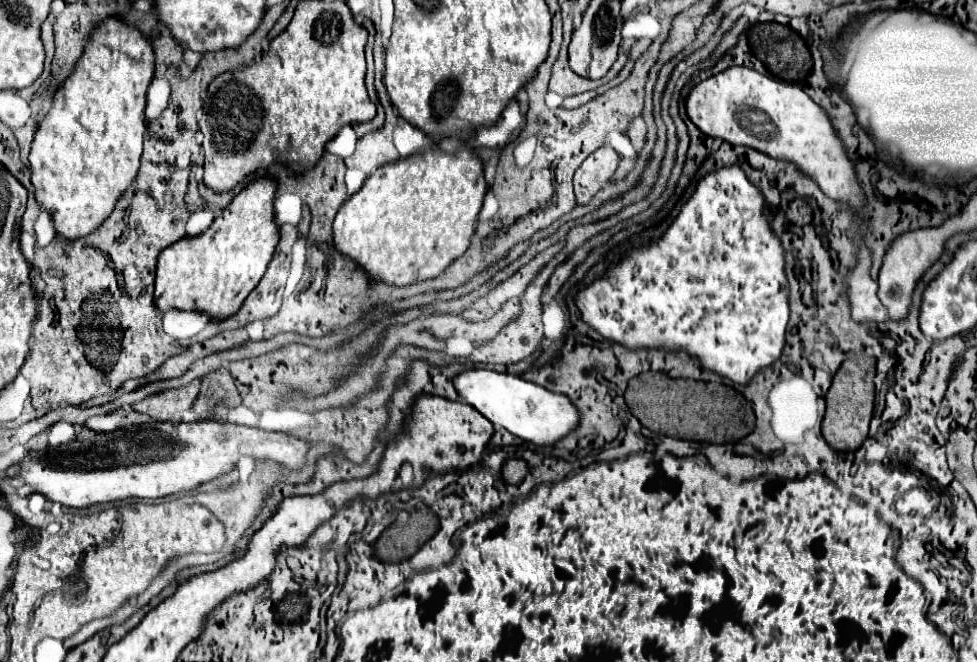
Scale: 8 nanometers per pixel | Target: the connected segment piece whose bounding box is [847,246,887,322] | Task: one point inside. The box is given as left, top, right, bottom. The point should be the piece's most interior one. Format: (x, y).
(862, 291)

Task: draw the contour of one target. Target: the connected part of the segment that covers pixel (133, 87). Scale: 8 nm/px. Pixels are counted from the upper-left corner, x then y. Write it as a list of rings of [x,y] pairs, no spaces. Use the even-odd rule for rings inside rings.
[[[101,20],[93,28],[91,38],[89,38],[89,42],[83,48],[83,56],[77,60],[73,72],[65,78],[65,82],[61,84],[61,88],[57,88],[57,92],[53,96],[53,102],[51,102],[51,108],[49,108],[47,116],[43,118],[43,122],[39,124],[37,132],[35,132],[35,140],[31,144],[31,154],[29,154],[29,164],[31,164],[31,170],[33,170],[31,182],[35,186],[35,198],[41,204],[41,208],[45,208],[45,210],[49,210],[53,214],[55,230],[57,230],[59,236],[63,236],[67,240],[75,240],[79,236],[87,236],[93,230],[97,230],[101,226],[101,222],[111,214],[117,198],[127,190],[127,186],[137,176],[139,158],[141,158],[141,146],[143,146],[143,136],[145,136],[145,130],[147,130],[147,122],[145,122],[145,106],[147,106],[147,100],[145,100],[145,94],[147,94],[147,88],[149,88],[149,84],[153,80],[153,74],[155,74],[155,54],[153,54],[151,42],[149,40],[143,40],[143,34],[135,26],[127,24],[125,20]]]

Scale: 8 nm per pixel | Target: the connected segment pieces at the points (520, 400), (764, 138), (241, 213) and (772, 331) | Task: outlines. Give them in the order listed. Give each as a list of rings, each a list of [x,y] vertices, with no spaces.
[[[463,370],[457,376],[453,376],[455,390],[461,398],[461,402],[471,404],[477,412],[481,412],[493,426],[501,426],[513,436],[519,436],[527,442],[539,444],[539,446],[551,446],[557,440],[561,440],[565,434],[569,434],[577,422],[577,410],[569,402],[567,396],[549,392],[533,382],[527,382],[523,378],[501,374],[493,370]]]
[[[731,66],[693,86],[685,98],[685,110],[703,134],[797,164],[801,172],[817,180],[829,198],[851,202],[853,206],[865,202],[863,190],[855,184],[853,164],[835,136],[825,110],[797,84],[769,78],[745,66]]]
[[[261,176],[253,182],[249,182],[233,200],[231,204],[221,210],[221,214],[213,220],[213,224],[199,236],[185,236],[177,240],[175,244],[167,246],[159,254],[159,266],[157,266],[157,278],[155,278],[155,304],[159,310],[169,308],[181,308],[181,310],[205,310],[213,318],[227,318],[235,314],[243,300],[249,296],[249,292],[259,284],[263,278],[273,252],[279,244],[279,226],[275,222],[275,180],[271,176]]]
[[[723,166],[719,170],[707,172],[695,186],[695,192],[691,198],[681,206],[679,216],[673,220],[673,224],[665,230],[663,236],[645,242],[643,246],[633,248],[623,260],[609,266],[605,274],[597,276],[589,286],[579,290],[575,294],[575,306],[581,312],[581,318],[587,326],[591,326],[595,332],[599,332],[603,338],[613,340],[615,344],[621,344],[627,350],[665,350],[667,354],[687,354],[693,356],[693,360],[703,368],[719,374],[721,378],[733,380],[741,386],[747,386],[757,372],[763,368],[769,368],[775,360],[779,360],[783,346],[785,346],[785,328],[789,322],[789,292],[787,292],[787,276],[785,276],[785,248],[779,240],[779,236],[773,232],[771,222],[765,214],[765,196],[747,180],[747,176],[741,172],[741,168],[735,166]]]

